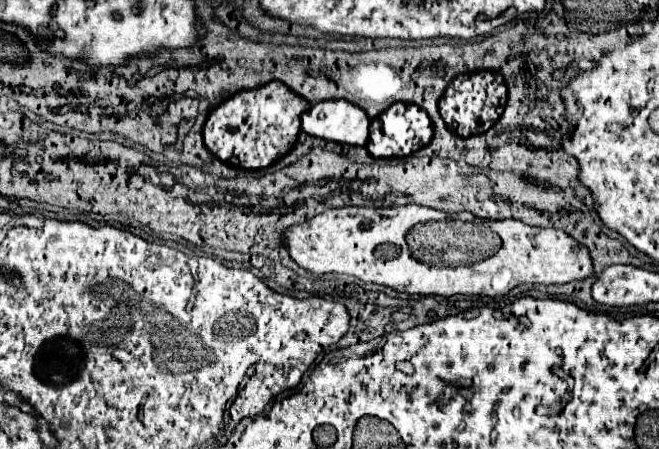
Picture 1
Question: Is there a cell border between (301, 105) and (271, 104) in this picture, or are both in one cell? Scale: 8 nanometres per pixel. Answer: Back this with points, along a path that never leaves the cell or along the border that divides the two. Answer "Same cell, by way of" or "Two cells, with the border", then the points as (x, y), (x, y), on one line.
Same cell, by way of (286, 103)

